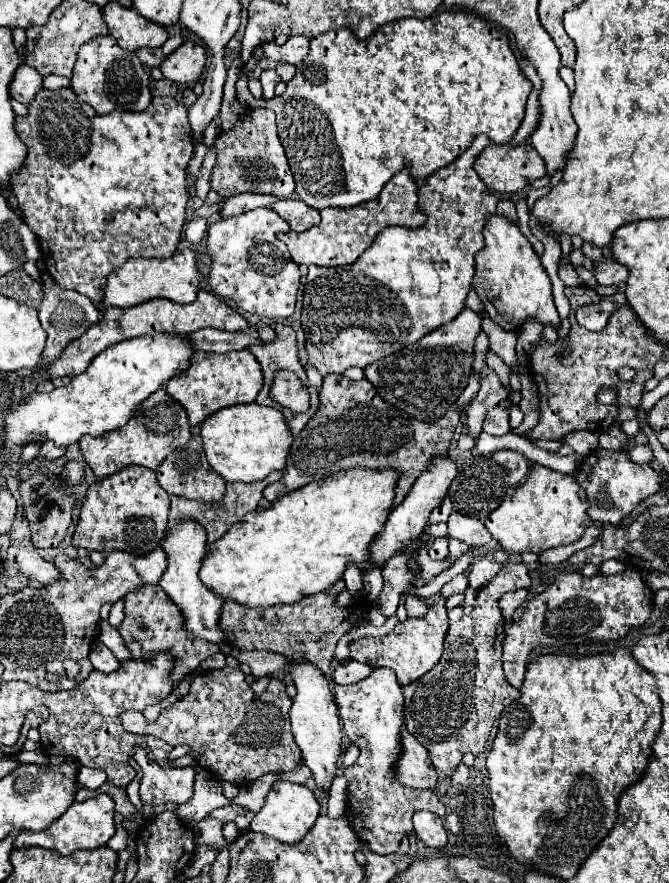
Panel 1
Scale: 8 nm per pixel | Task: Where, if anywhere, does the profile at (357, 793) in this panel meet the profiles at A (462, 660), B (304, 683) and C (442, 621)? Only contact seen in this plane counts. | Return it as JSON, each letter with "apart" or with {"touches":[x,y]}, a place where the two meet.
{"A":{"touches":[403,705]},"B":{"touches":[337,709]},"C":{"touches":[392,670]}}

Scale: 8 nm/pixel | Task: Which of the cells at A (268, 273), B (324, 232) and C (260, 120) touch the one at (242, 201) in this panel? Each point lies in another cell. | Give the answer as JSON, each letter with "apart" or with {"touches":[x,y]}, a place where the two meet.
{"A":{"touches":[244,211]},"B":"apart","C":{"touches":[255,193]}}

